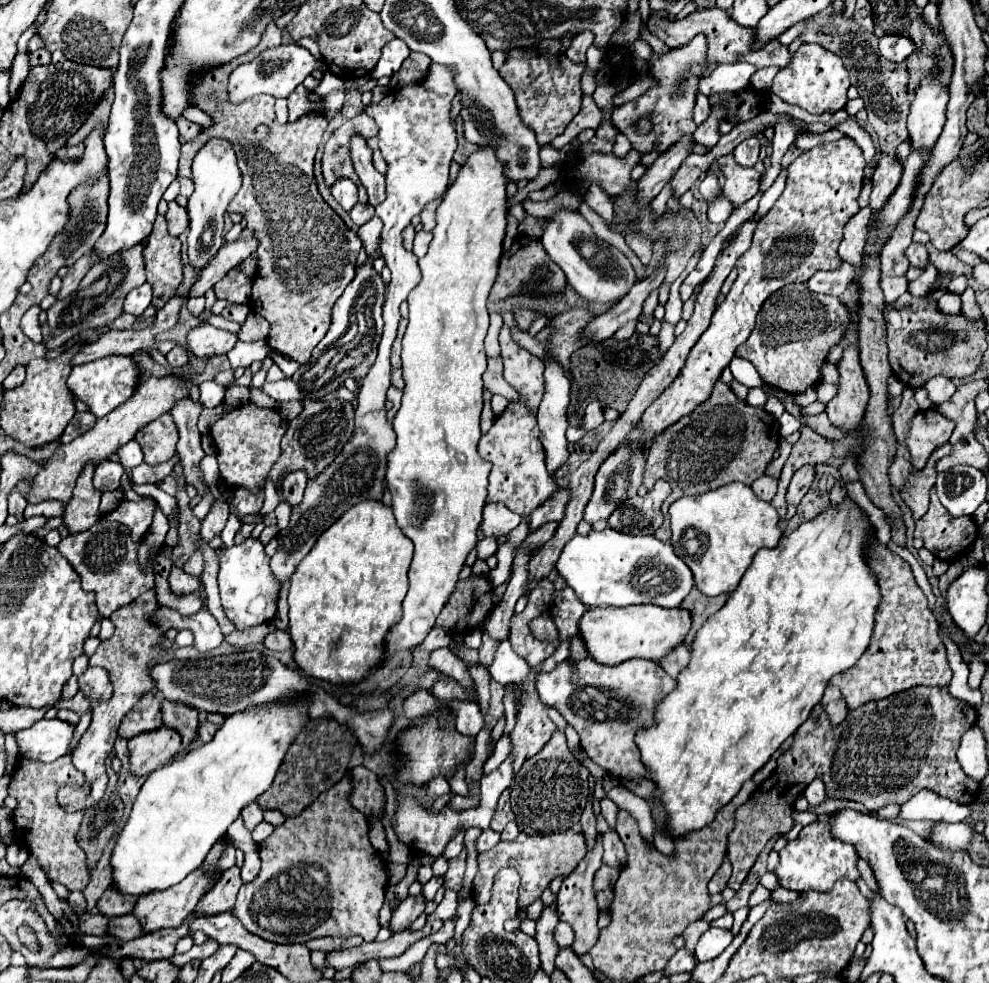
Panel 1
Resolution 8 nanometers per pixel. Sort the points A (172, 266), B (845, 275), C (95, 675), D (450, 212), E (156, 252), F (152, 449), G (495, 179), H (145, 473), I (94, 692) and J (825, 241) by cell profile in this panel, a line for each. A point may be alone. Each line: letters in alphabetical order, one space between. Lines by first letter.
A E
B
C I
D G
F
H
J

